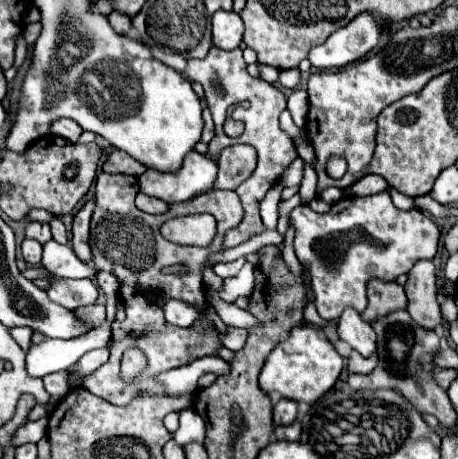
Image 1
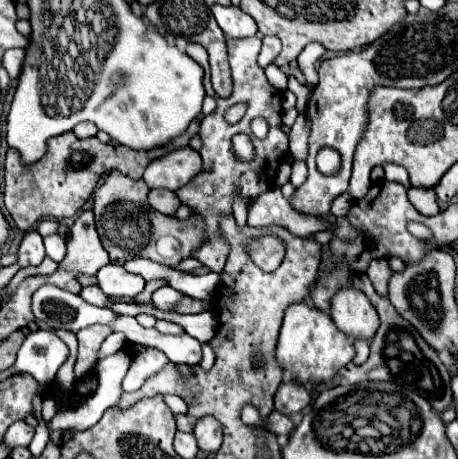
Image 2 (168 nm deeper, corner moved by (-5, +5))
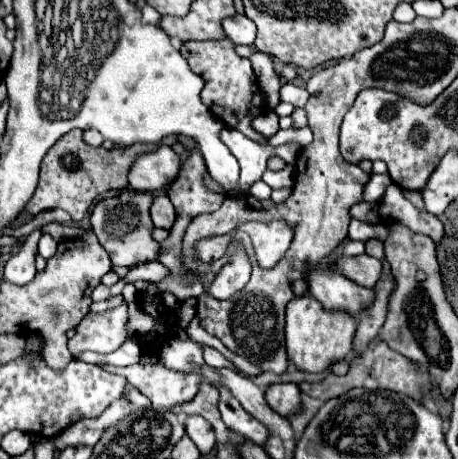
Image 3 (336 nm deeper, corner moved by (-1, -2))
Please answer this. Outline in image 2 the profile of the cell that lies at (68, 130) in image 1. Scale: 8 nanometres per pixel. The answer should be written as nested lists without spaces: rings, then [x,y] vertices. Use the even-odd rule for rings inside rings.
[[[80,122],[74,130],[72,130],[78,138],[88,138],[88,136],[96,136],[98,128],[92,122]]]

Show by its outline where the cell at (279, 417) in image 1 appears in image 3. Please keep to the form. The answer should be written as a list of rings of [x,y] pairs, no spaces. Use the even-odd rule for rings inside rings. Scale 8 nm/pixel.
[[[276,383],[266,389],[268,405],[282,417],[294,415],[300,411],[300,387],[296,383]]]

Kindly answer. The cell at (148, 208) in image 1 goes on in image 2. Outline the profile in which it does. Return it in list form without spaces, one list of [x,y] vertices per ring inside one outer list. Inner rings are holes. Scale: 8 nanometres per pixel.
[[[156,188],[156,190],[150,190],[148,204],[150,204],[154,210],[162,212],[162,214],[174,216],[174,212],[176,212],[178,206],[180,206],[180,200],[178,200],[178,196],[176,196],[172,190]]]

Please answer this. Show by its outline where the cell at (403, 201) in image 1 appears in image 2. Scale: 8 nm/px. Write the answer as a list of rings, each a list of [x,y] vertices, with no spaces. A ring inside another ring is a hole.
[[[384,164],[384,172],[386,172],[386,180],[392,180],[392,182],[400,182],[404,184],[406,188],[410,188],[410,182],[408,182],[408,172],[400,166],[400,164]]]

